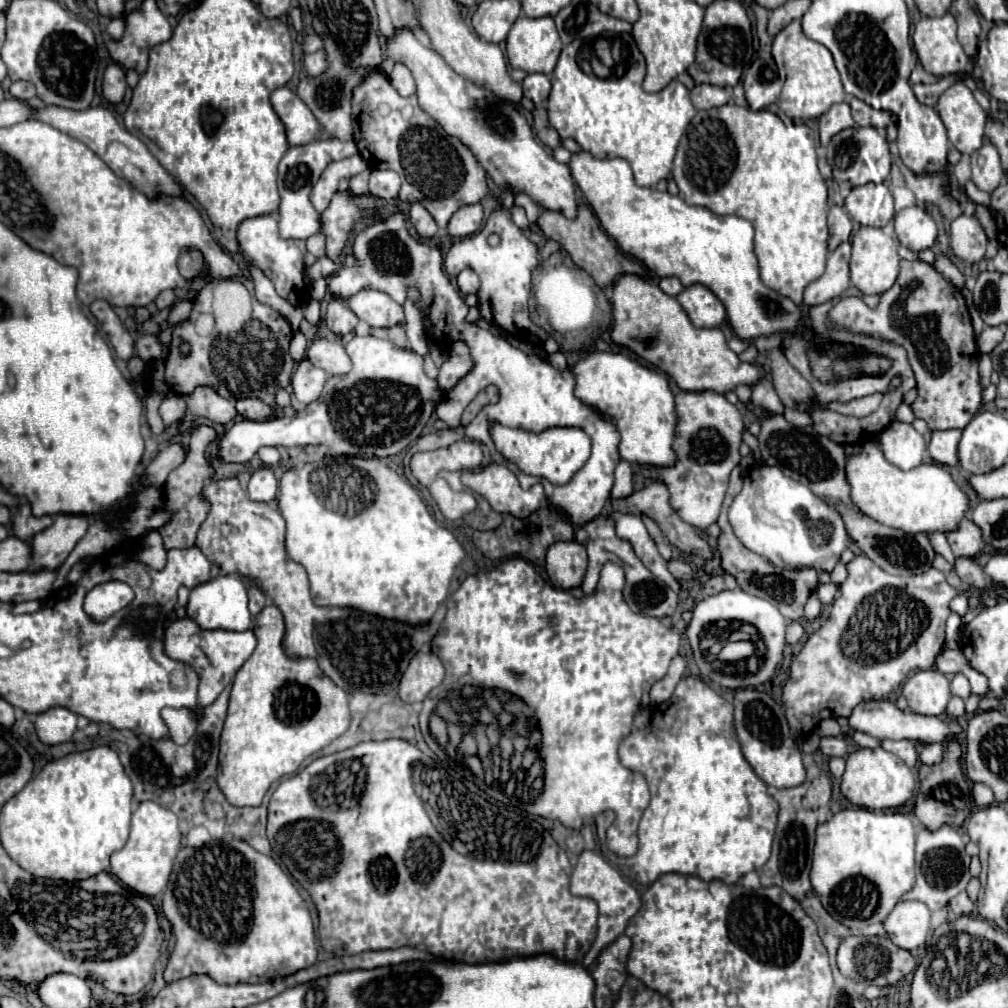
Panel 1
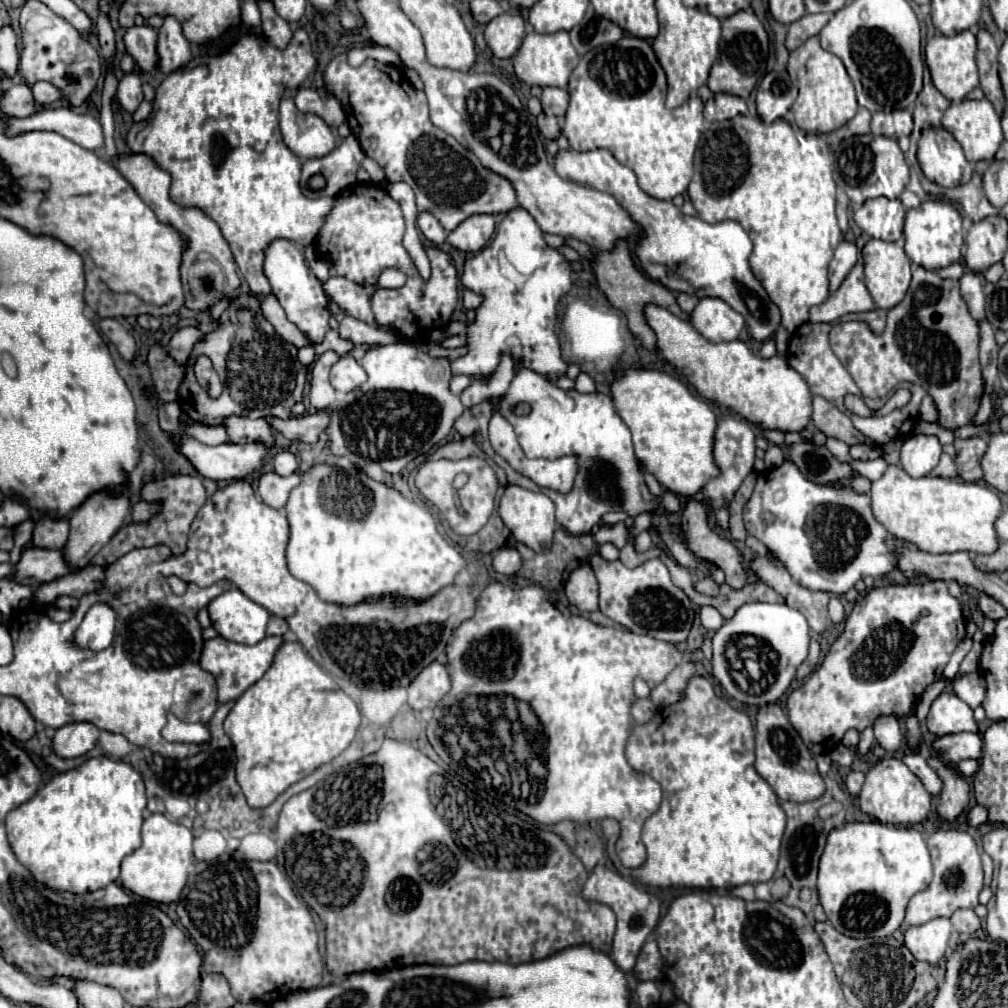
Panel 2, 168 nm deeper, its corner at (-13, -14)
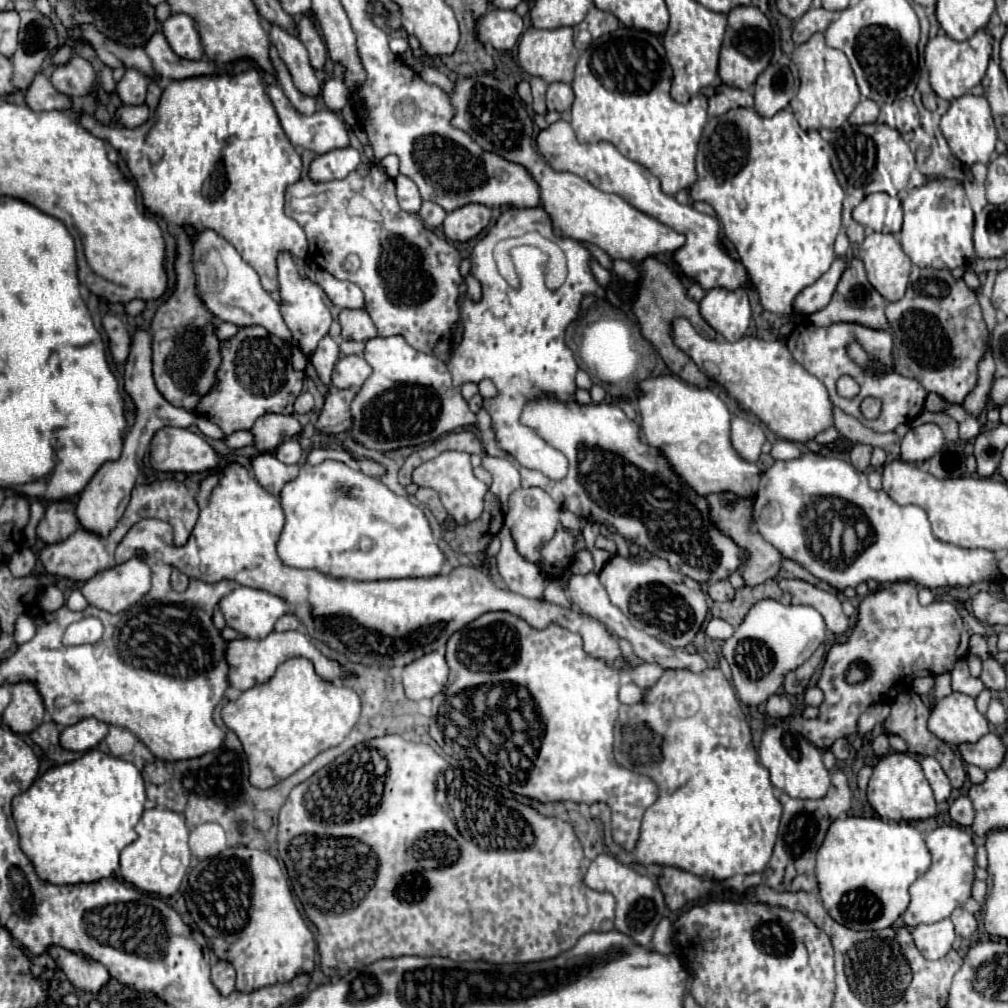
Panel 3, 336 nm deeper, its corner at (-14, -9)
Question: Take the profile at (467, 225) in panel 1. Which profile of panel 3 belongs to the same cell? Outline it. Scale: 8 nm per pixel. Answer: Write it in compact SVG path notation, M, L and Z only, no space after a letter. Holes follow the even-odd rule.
M468 204L450 212L444 220L444 236L448 240L468 242L476 238L492 218L492 210L482 204Z

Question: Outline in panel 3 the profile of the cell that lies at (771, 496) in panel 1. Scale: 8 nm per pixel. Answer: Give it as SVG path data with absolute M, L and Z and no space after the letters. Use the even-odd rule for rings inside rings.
M802 452L800 458L774 462L758 484L758 494L754 496L754 526L758 534L770 542L782 556L804 566L814 578L830 584L836 590L848 586L858 586L868 578L876 582L900 582L914 580L926 588L950 588L950 586L970 586L972 582L984 582L998 576L996 560L998 556L990 550L964 550L934 538L926 512L918 506L898 506L882 490L872 490L868 486L866 474L858 472L842 456L818 456L814 452ZM850 528L850 560L844 554L842 536Z

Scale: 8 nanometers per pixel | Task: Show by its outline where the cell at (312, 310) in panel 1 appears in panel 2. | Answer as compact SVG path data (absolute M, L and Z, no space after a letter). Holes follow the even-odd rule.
M325 351L313 365L311 365L311 405L315 409L327 409L335 403L335 389L329 383L329 371L333 363L337 363L339 355L335 351Z

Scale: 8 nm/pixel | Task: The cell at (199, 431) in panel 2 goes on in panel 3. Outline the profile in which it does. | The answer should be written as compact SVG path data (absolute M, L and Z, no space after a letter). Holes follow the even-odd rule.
M238 432L238 434L230 434L224 436L224 442L228 448L244 448L252 444L252 434L250 432Z

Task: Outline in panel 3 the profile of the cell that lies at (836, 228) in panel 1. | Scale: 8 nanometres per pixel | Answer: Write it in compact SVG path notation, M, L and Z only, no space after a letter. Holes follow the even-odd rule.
M838 256L832 262L830 270L816 284L804 288L798 294L798 298L794 300L794 310L798 314L804 314L804 316L822 310L830 302L830 298L832 298L838 282L840 282L840 276L846 270L846 266L848 266L848 258L846 256Z

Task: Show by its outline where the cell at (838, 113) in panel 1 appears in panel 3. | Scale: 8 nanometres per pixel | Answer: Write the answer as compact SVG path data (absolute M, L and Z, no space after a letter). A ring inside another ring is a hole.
M860 100L856 110L850 114L848 122L850 124L866 124L866 122L876 122L878 118L878 106L872 100Z

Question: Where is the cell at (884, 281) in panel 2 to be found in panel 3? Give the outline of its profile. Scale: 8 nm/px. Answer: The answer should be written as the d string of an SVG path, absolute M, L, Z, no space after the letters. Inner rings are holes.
M868 234L858 250L858 256L864 262L868 282L888 302L894 302L904 296L912 262L902 252L902 246L894 234Z

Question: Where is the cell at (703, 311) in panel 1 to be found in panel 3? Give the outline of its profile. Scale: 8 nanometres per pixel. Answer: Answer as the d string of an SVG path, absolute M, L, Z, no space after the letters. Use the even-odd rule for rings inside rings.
M708 290L700 300L700 314L728 342L740 340L750 324L750 302L746 290Z

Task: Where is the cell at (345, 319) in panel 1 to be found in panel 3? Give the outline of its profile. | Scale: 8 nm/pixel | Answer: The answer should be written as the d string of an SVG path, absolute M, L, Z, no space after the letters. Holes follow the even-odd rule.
M342 310L340 312L340 326L344 340L370 340L376 338L376 326L370 320L366 310Z

